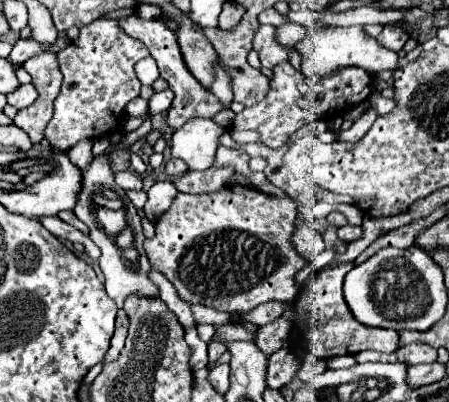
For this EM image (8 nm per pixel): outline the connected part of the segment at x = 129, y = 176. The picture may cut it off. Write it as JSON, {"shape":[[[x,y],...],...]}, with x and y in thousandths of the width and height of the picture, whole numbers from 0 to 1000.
{"shape":[[[267,425],[258,430],[258,455],[272,465],[272,470],[316,470],[316,440],[294,430],[294,425]]]}

